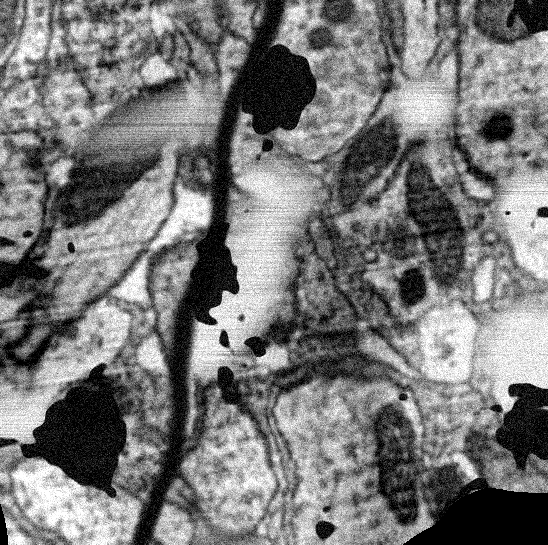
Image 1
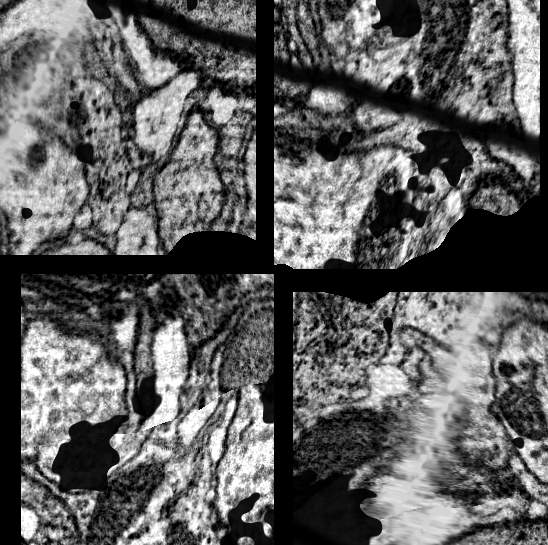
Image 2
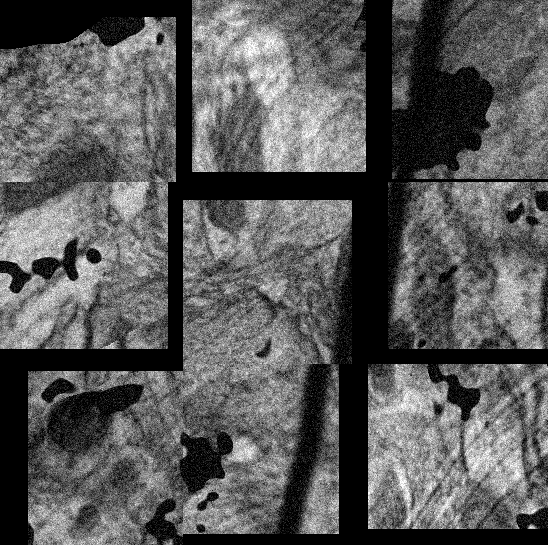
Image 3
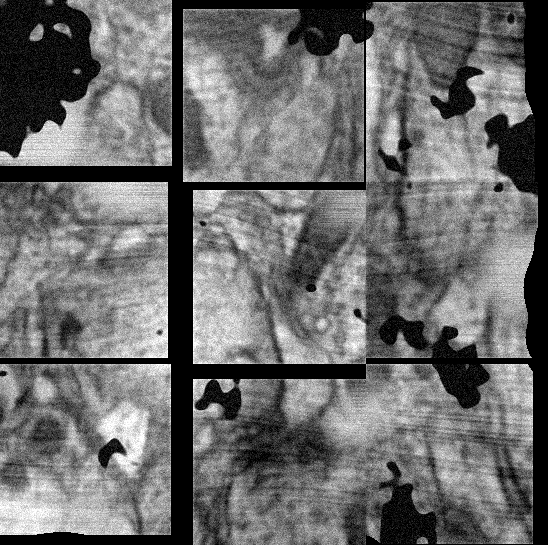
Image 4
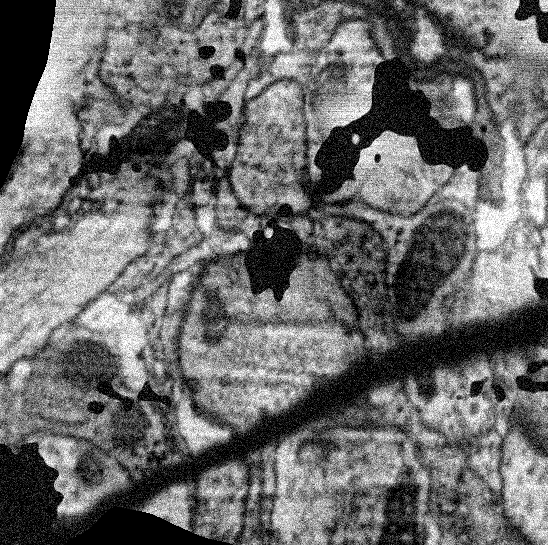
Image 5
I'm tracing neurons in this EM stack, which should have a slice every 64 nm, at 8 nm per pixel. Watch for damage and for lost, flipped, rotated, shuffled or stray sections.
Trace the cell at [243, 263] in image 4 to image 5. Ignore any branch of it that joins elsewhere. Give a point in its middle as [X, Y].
[293, 385]

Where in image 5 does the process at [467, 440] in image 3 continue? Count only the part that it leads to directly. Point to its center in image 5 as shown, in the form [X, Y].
[537, 502]

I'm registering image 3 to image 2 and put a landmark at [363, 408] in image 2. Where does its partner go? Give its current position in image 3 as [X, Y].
[97, 132]

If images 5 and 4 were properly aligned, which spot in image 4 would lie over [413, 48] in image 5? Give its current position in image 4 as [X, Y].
[259, 65]

